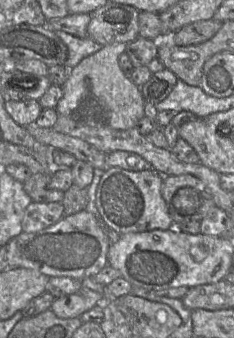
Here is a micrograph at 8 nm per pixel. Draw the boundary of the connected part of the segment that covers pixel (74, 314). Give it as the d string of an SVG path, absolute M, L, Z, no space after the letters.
M87 288L69 296L57 298L50 310L61 319L80 318L80 316L98 304L103 304L103 296Z

